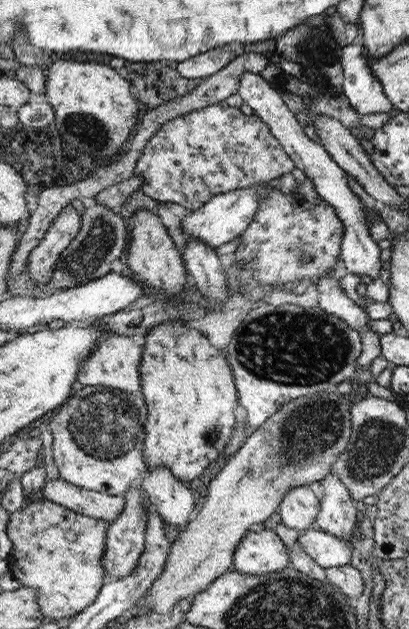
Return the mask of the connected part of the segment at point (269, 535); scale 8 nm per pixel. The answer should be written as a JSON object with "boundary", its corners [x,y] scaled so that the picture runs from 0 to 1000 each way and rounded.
{"boundary":[[[638,836],[589,857],[570,886],[575,908],[619,916],[692,906],[707,874],[672,844]]]}

